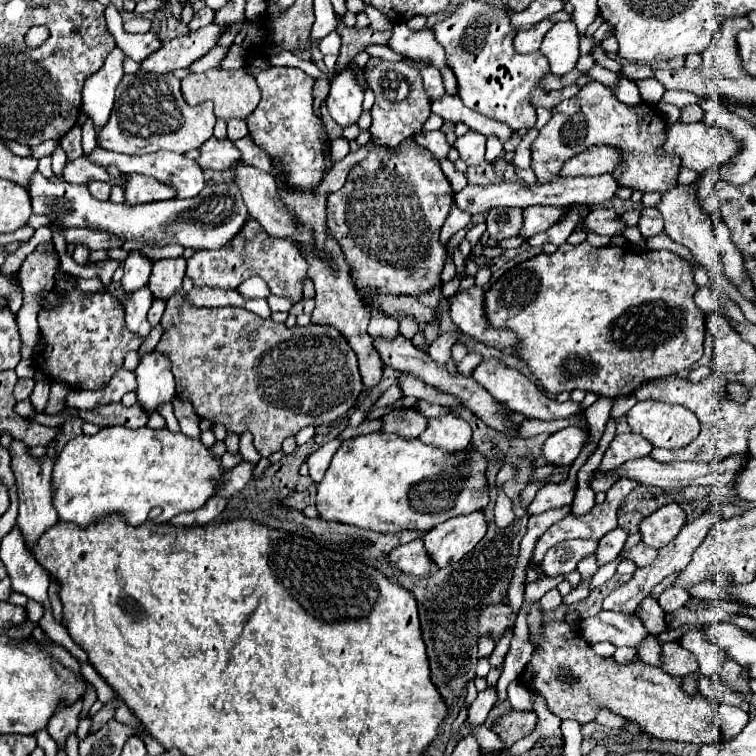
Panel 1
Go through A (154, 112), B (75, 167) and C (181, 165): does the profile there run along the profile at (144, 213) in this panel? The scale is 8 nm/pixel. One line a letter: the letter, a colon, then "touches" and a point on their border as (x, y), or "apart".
A: apart
B: touches (71, 182)
C: touches (194, 196)

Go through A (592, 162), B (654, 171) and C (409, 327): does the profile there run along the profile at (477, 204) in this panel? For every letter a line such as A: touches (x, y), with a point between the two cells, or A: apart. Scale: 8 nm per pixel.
A: touches (585, 176)
B: touches (615, 179)
C: apart

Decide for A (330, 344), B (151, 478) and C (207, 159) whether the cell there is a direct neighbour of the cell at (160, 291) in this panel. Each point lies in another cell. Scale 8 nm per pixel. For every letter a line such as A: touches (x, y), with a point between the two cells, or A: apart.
A: touches (174, 292)
B: apart
C: apart

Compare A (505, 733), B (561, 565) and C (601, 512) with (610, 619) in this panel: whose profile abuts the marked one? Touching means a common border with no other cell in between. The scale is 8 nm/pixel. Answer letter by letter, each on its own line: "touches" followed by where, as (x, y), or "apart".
A: apart
B: apart
C: apart

